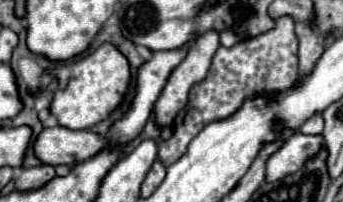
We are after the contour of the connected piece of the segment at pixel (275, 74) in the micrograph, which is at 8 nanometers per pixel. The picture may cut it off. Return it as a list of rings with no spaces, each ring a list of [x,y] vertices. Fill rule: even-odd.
[[[280,16],[272,30],[240,40],[232,48],[220,46],[216,50],[206,78],[192,86],[186,106],[178,112],[172,124],[172,138],[160,144],[158,158],[166,168],[184,154],[190,140],[206,124],[234,114],[242,106],[242,102],[256,92],[276,92],[294,84],[294,80],[298,78],[298,38],[294,32],[294,24],[296,22],[292,16]]]

